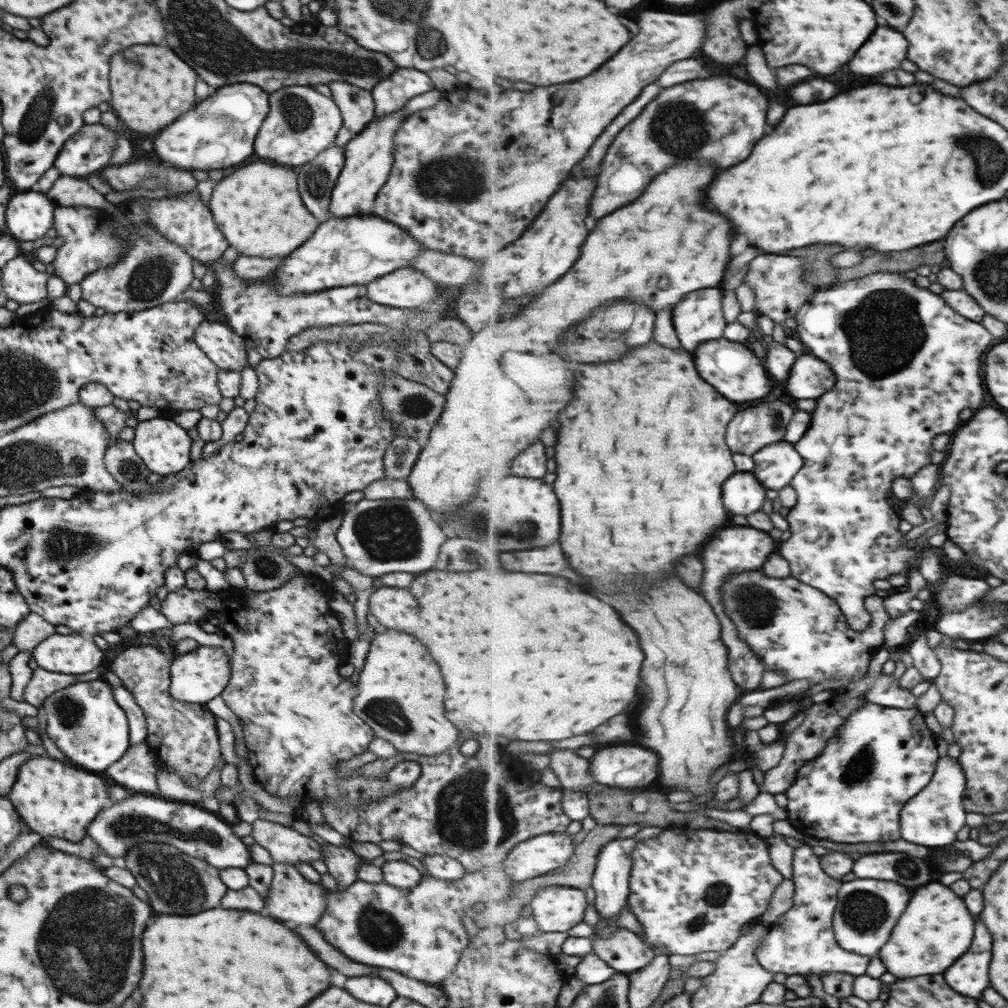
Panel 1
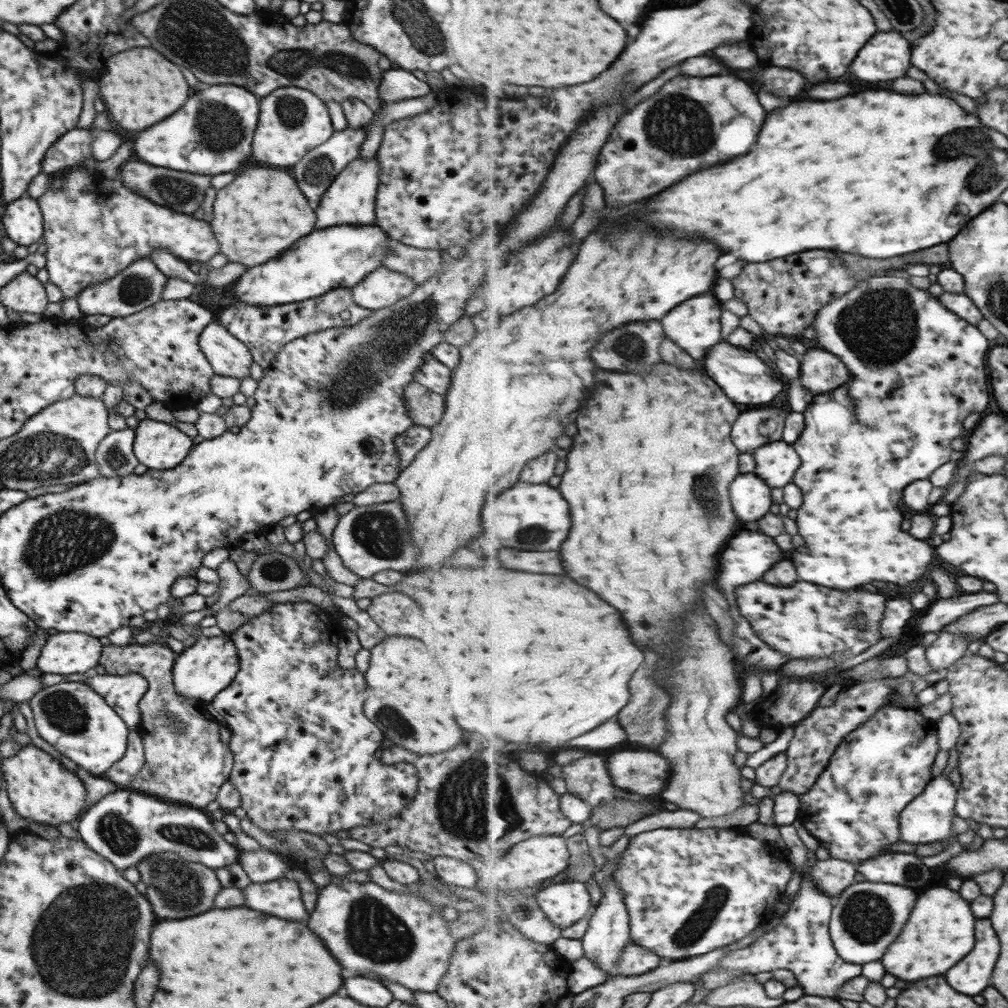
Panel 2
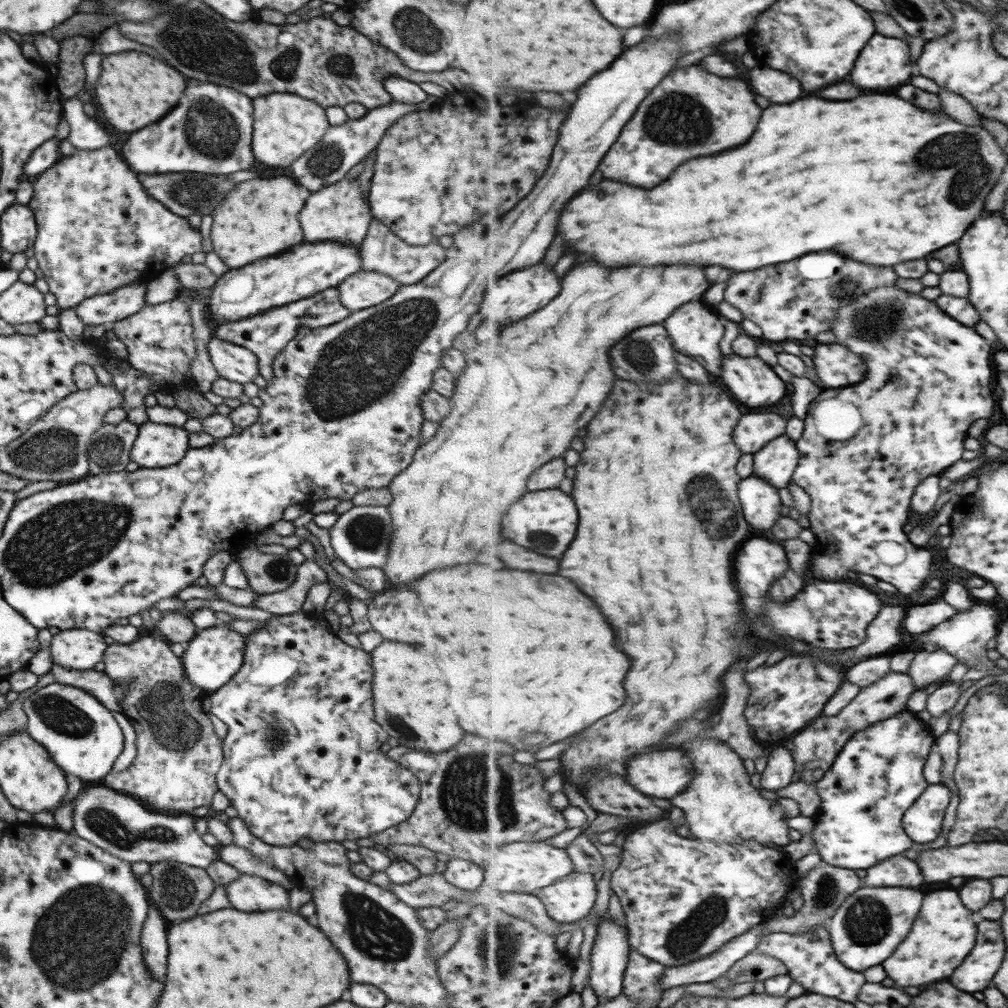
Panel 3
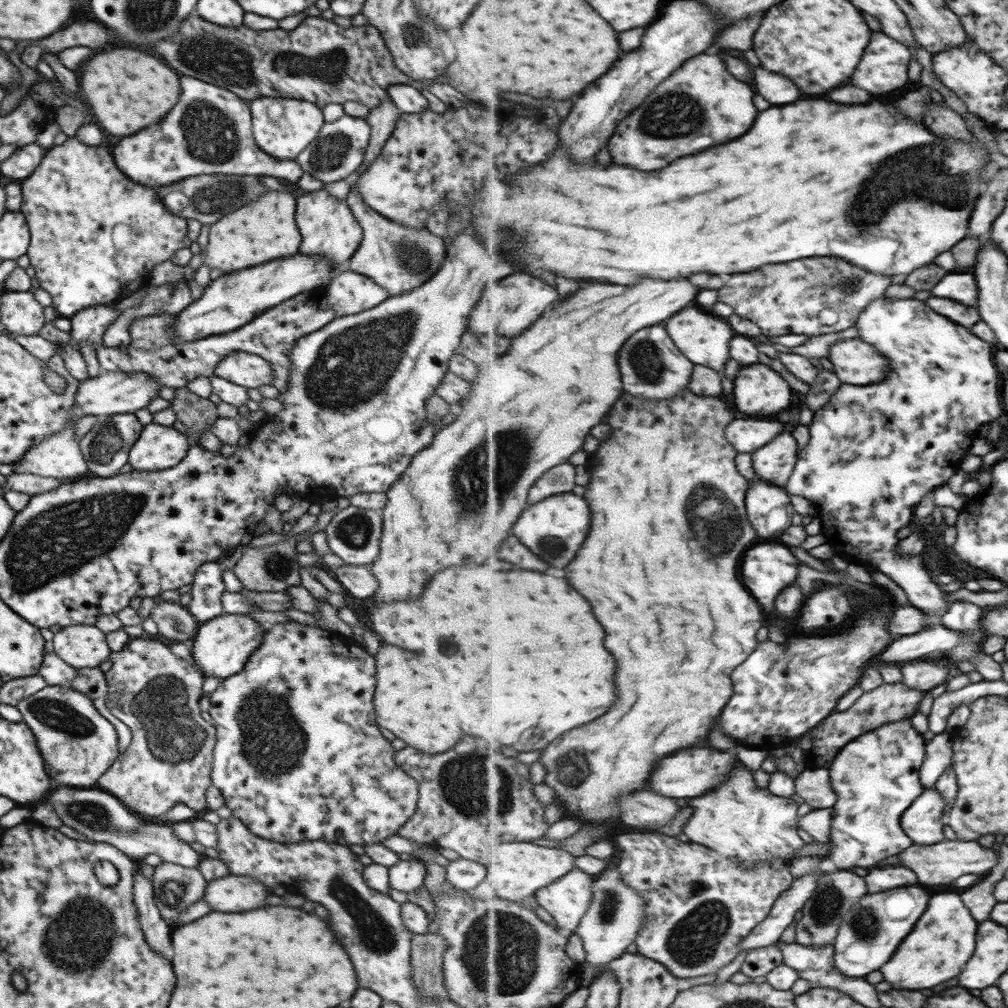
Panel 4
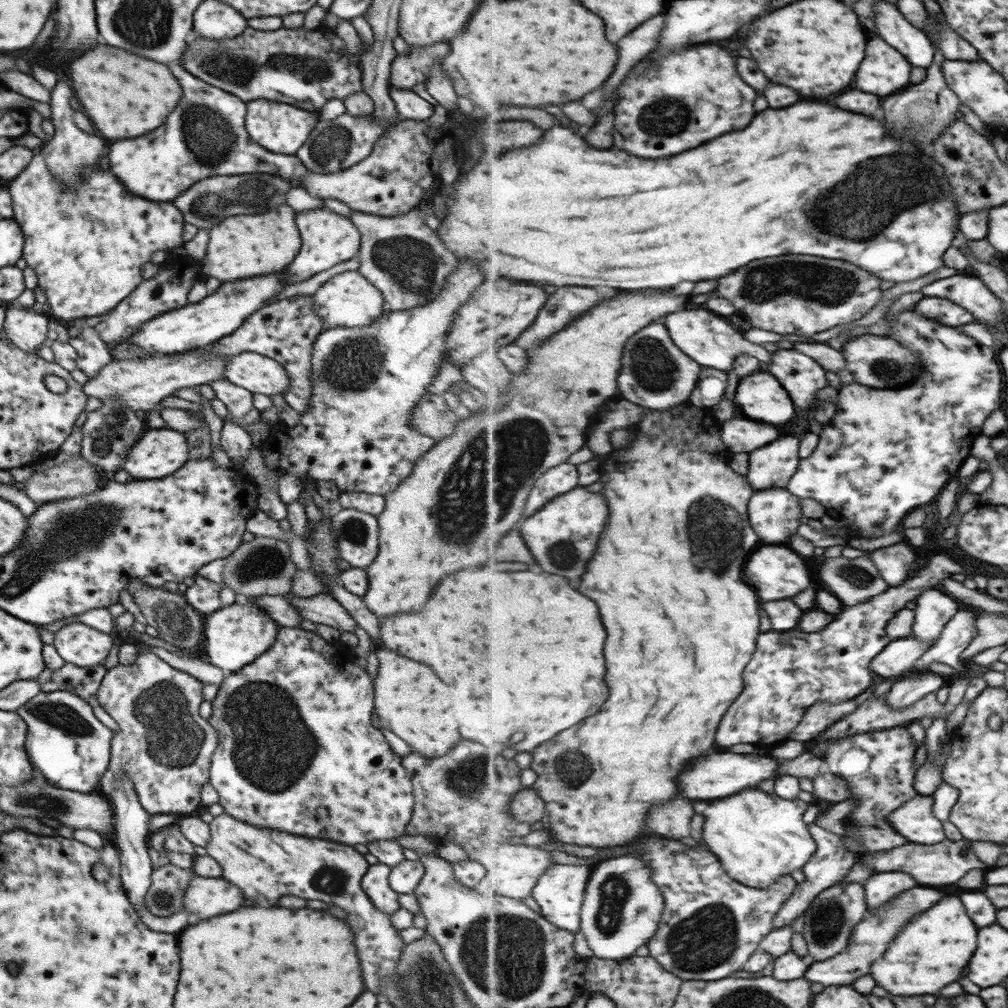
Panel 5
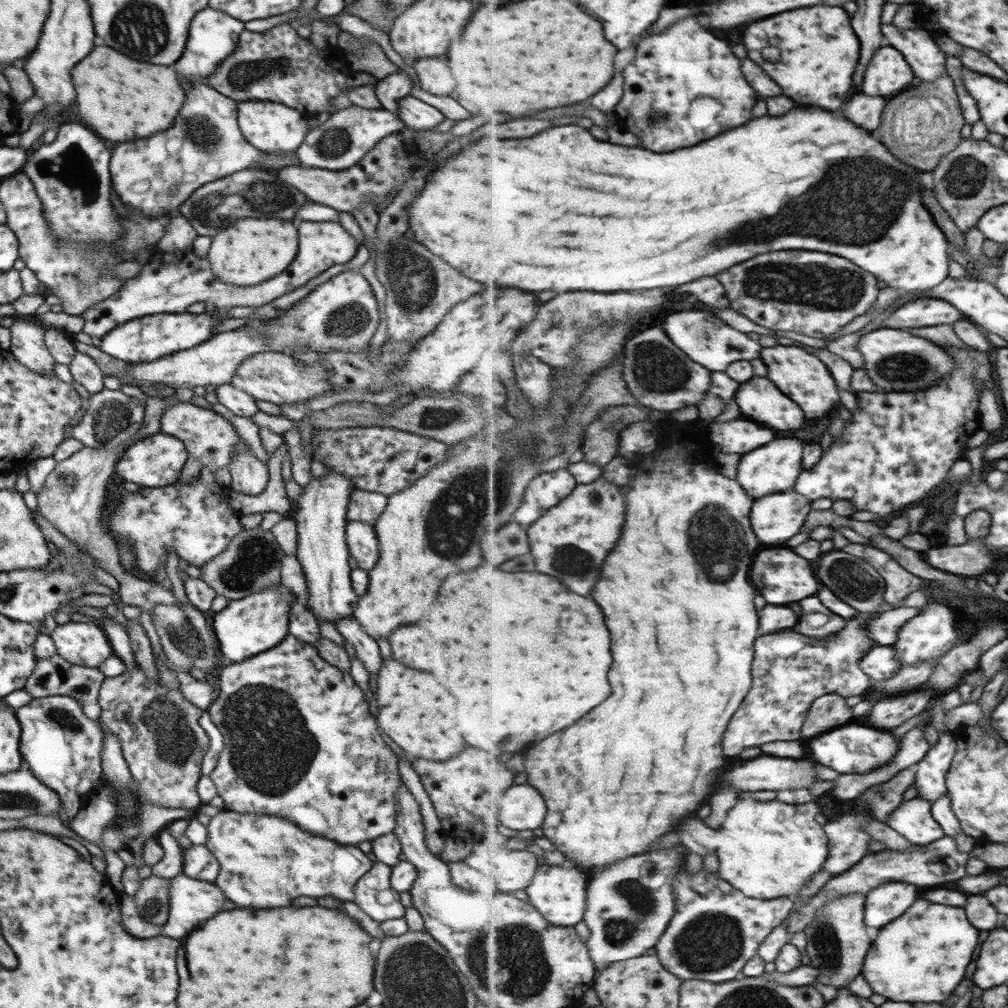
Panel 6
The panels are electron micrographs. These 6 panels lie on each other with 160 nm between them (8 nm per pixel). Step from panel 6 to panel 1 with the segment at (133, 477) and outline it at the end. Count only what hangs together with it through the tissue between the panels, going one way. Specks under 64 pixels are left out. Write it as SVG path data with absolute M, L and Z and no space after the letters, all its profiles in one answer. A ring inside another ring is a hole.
M157 416L143 420L135 425L133 432L134 436L130 443L149 472L159 475L174 474L190 462L189 448L191 448L192 440L187 435L187 431L175 424L173 419Z

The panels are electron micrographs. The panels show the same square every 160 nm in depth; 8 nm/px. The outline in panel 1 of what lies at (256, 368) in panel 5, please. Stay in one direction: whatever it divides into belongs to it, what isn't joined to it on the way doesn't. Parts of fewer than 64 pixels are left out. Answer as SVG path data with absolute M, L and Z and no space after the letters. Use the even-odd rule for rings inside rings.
M203 320L195 327L195 345L221 370L240 371L248 366L244 340L227 325Z

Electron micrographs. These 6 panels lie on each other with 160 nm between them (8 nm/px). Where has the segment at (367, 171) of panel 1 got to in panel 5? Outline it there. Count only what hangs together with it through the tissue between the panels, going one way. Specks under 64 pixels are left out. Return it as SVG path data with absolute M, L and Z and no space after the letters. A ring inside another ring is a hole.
M327 207L305 210L305 214L297 212L295 224L297 224L297 230L299 230L299 236L301 236L301 250L293 258L293 262L287 266L287 270L291 274L289 280L287 280L289 284L299 282L303 276L308 279L309 276L323 272L327 268L335 266L335 264L345 262L345 260L357 255L360 248L359 232L347 218L333 214Z

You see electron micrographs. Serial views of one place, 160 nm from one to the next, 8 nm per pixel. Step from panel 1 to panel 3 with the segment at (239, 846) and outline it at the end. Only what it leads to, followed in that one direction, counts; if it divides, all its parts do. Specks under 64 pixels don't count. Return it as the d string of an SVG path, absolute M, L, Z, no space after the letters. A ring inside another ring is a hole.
M99 786L79 794L74 804L72 830L75 835L127 864L170 860L205 869L218 859L217 847L203 842L201 835L193 828L196 818L187 812L175 814L153 811L137 799Z

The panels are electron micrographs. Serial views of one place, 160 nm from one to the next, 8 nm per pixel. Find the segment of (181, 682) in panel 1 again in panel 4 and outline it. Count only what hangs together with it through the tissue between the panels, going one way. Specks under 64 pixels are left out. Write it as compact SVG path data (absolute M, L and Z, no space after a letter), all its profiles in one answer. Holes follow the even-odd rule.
M224 613L207 622L200 623L194 637L189 642L191 656L196 664L196 668L202 676L214 676L215 678L225 679L228 676L237 674L243 670L243 665L247 657L258 648L265 629L259 628L259 623L253 621L247 615Z

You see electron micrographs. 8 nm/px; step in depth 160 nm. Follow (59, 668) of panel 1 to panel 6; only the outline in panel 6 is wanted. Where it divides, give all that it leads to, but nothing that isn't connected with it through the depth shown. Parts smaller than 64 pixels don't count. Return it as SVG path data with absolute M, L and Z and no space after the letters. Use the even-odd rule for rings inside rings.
M95 622L57 624L49 634L56 654L77 666L98 666L111 654L112 648L105 633Z

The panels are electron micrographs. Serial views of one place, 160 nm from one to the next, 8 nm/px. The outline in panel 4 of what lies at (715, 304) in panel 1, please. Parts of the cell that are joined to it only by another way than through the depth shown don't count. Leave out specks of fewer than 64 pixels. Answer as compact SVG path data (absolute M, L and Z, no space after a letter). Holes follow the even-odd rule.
M687 308L687 310L683 310L683 314L675 314L675 318L671 318L671 322L667 322L667 330L682 354L685 354L691 362L695 362L695 365L703 364L703 366L711 366L711 368L719 370L723 376L725 394L733 392L733 382L727 380L727 376L723 372L725 372L725 364L731 360L731 356L729 356L730 342L737 334L725 320L719 320L699 308Z

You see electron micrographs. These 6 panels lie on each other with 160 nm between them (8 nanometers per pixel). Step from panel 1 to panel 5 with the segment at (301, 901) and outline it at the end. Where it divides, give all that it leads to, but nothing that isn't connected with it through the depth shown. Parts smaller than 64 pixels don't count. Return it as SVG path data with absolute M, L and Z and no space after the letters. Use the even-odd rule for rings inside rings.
M194 876L189 880L182 898L182 909L189 914L193 924L195 920L205 920L219 916L231 910L237 910L243 904L243 894L235 890L229 882L217 878Z

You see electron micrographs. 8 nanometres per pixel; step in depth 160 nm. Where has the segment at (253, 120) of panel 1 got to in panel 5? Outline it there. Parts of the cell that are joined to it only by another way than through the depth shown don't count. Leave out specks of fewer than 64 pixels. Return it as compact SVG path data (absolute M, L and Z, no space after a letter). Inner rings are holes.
M177 64L169 66L169 70L177 82L181 82L181 106L177 104L159 128L139 138L117 140L113 142L113 148L109 146L108 168L129 192L148 201L171 202L193 182L215 175L263 172L289 178L295 184L302 180L308 170L295 155L271 154L249 142L243 128L246 103L220 88L201 82L199 78L193 78Z

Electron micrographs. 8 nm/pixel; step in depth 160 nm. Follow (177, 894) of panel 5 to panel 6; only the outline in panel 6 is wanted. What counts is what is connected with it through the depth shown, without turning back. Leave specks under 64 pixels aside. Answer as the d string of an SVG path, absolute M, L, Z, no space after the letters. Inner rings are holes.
M149 875L132 896L139 916L147 922L163 925L168 915L170 878Z

